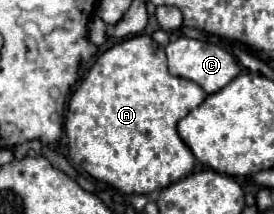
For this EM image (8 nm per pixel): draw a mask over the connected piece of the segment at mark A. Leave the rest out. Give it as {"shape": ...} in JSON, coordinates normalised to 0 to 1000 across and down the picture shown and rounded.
{"shape":[[[489,164],[380,238],[248,472],[234,617],[248,650],[248,715],[263,762],[358,846],[409,864],[445,902],[584,893],[635,846],[693,818],[708,790],[708,724],[642,621],[642,575],[752,463],[752,435],[686,369],[613,341],[606,248],[555,173]]]}

